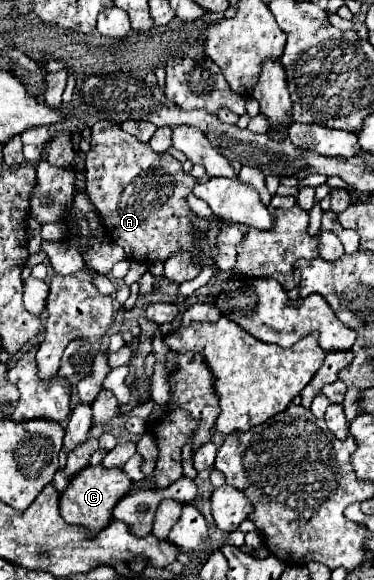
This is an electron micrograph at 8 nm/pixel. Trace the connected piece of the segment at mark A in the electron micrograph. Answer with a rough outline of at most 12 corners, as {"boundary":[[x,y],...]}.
{"boundary":[[117,122],[91,128],[87,194],[129,260],[193,248],[195,178]]}

